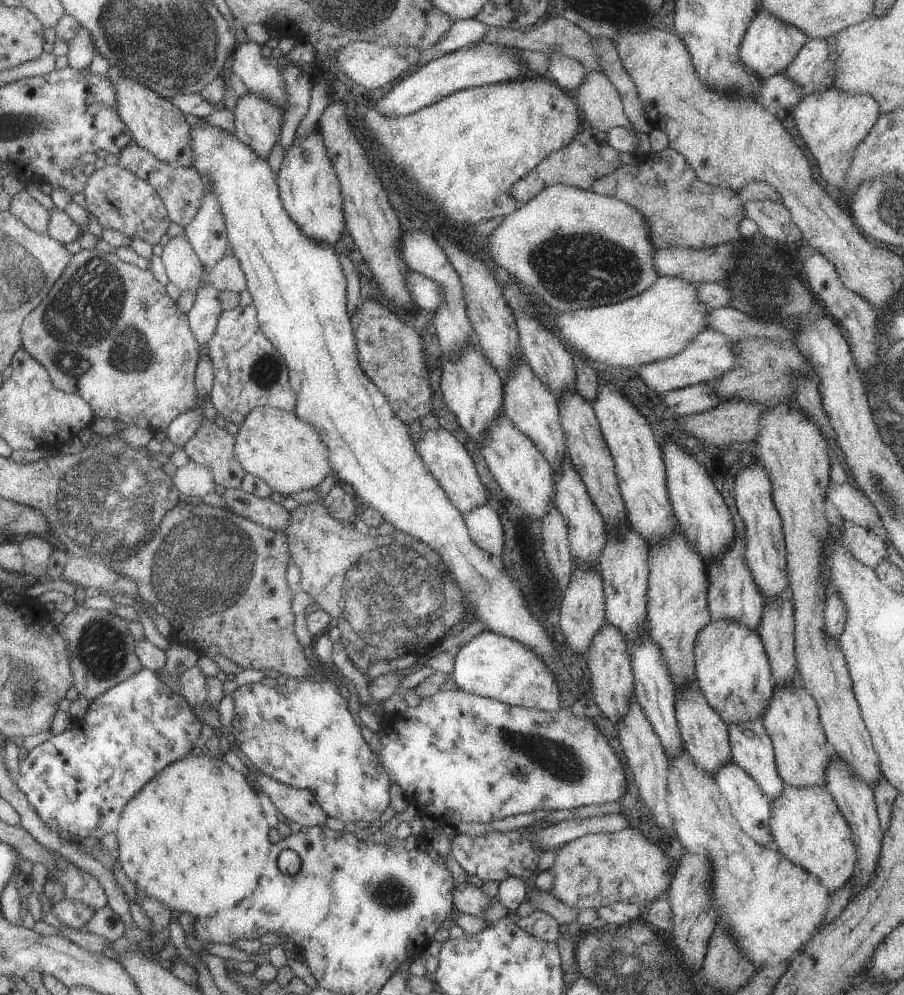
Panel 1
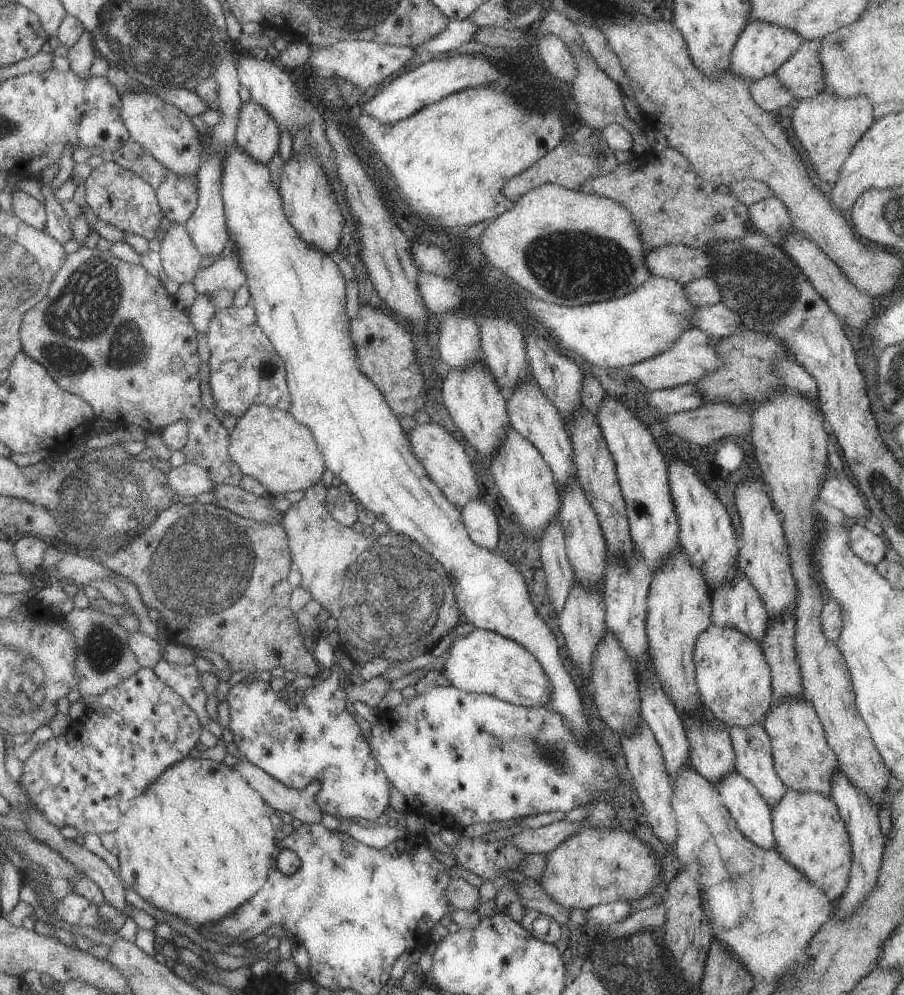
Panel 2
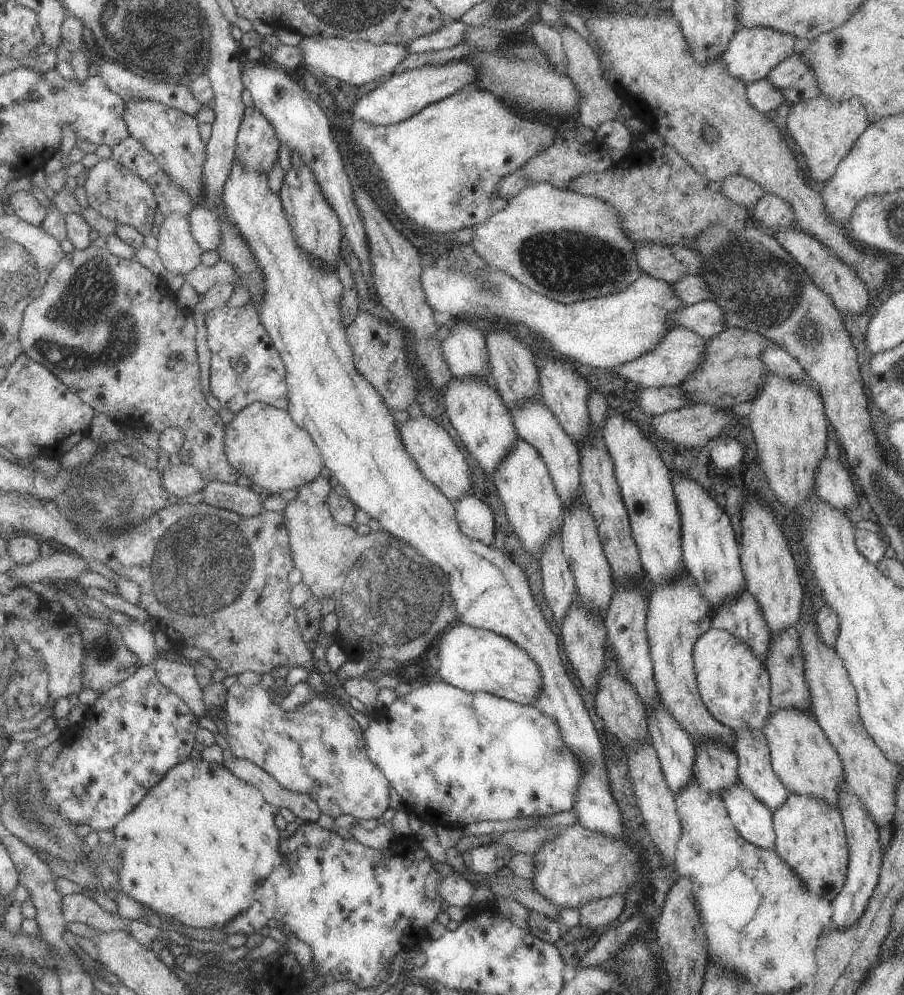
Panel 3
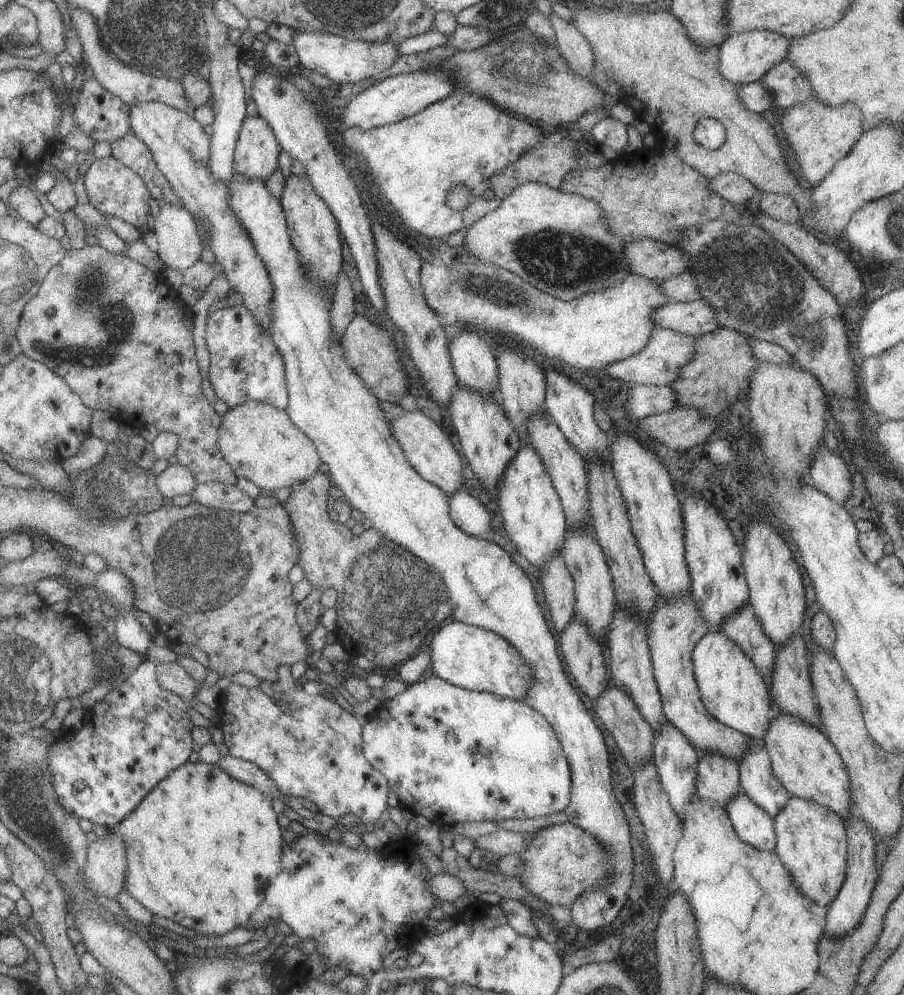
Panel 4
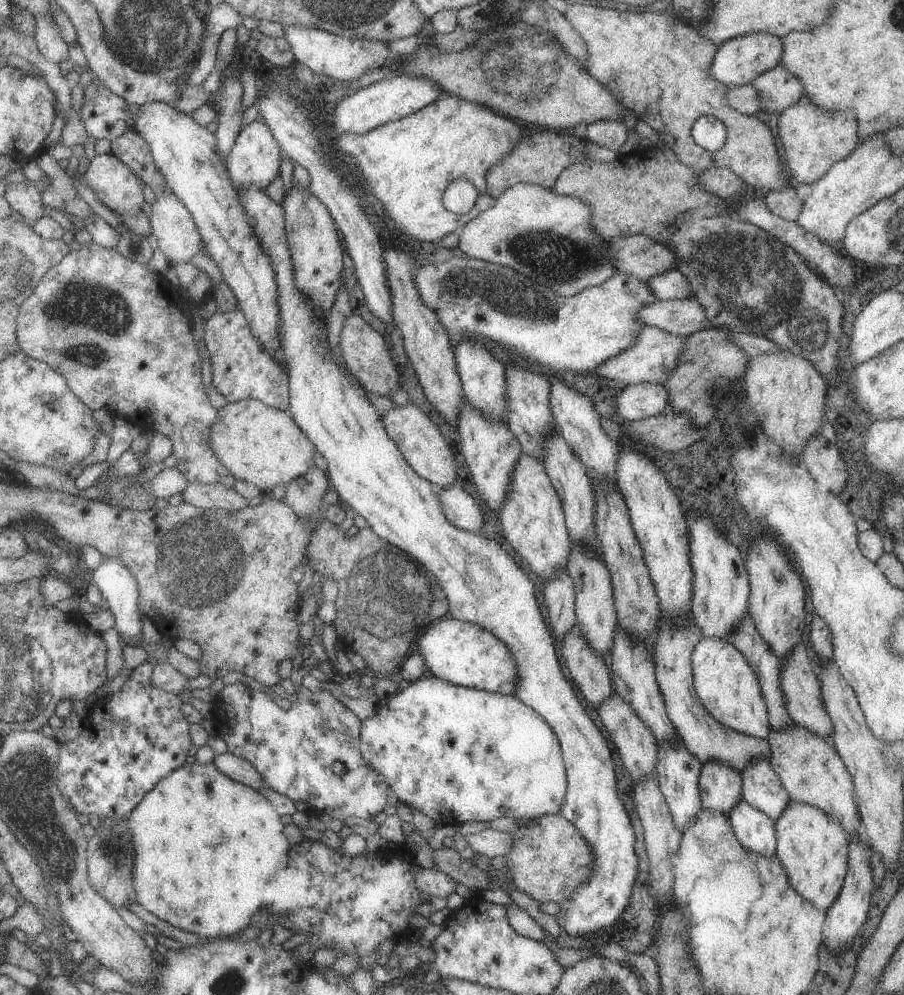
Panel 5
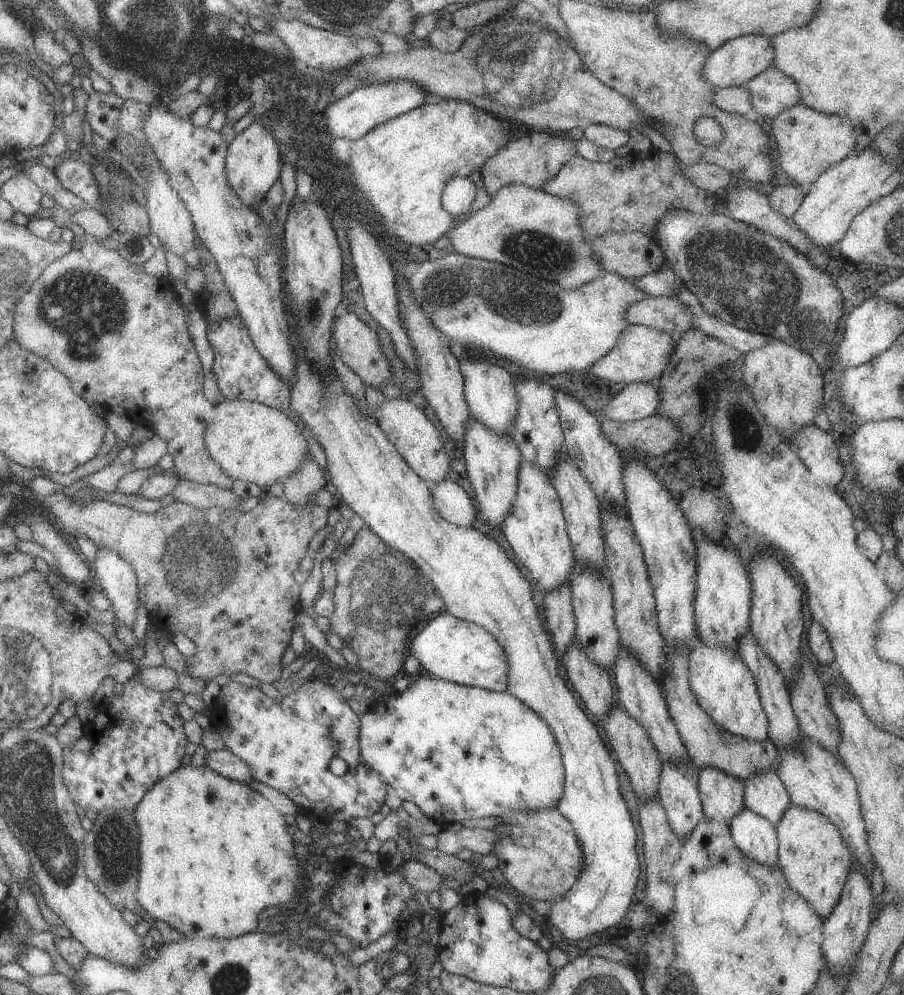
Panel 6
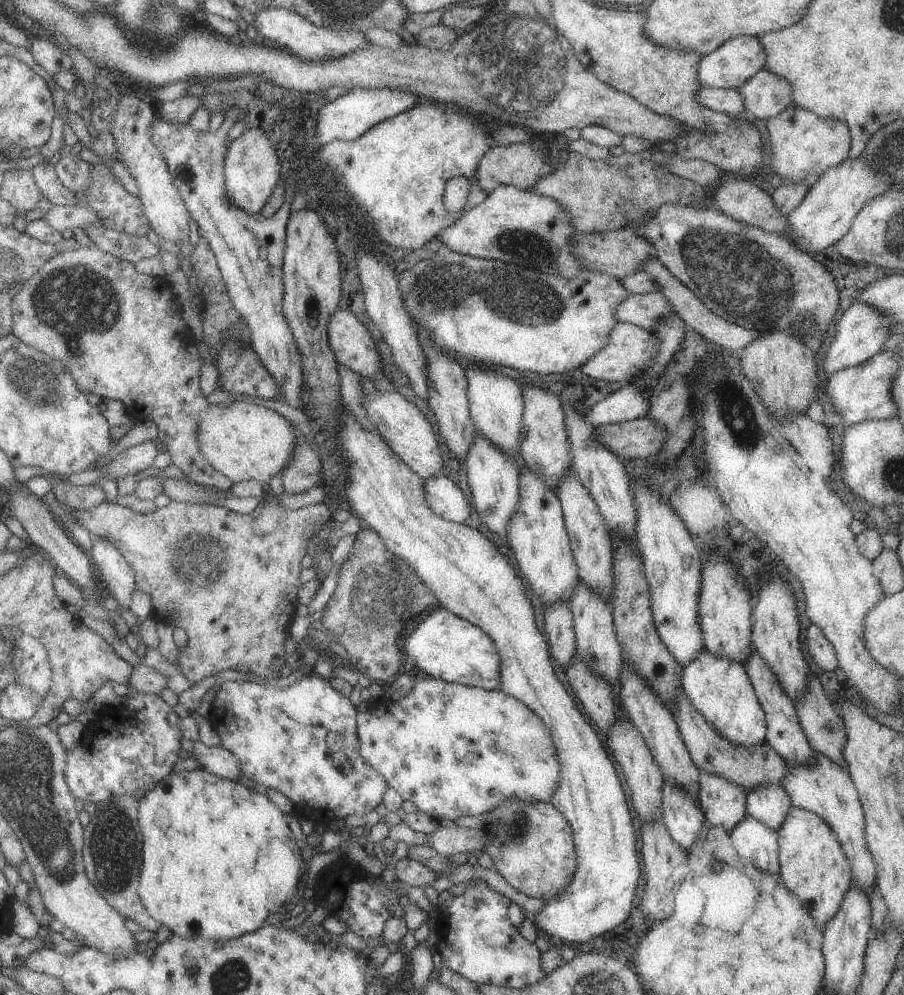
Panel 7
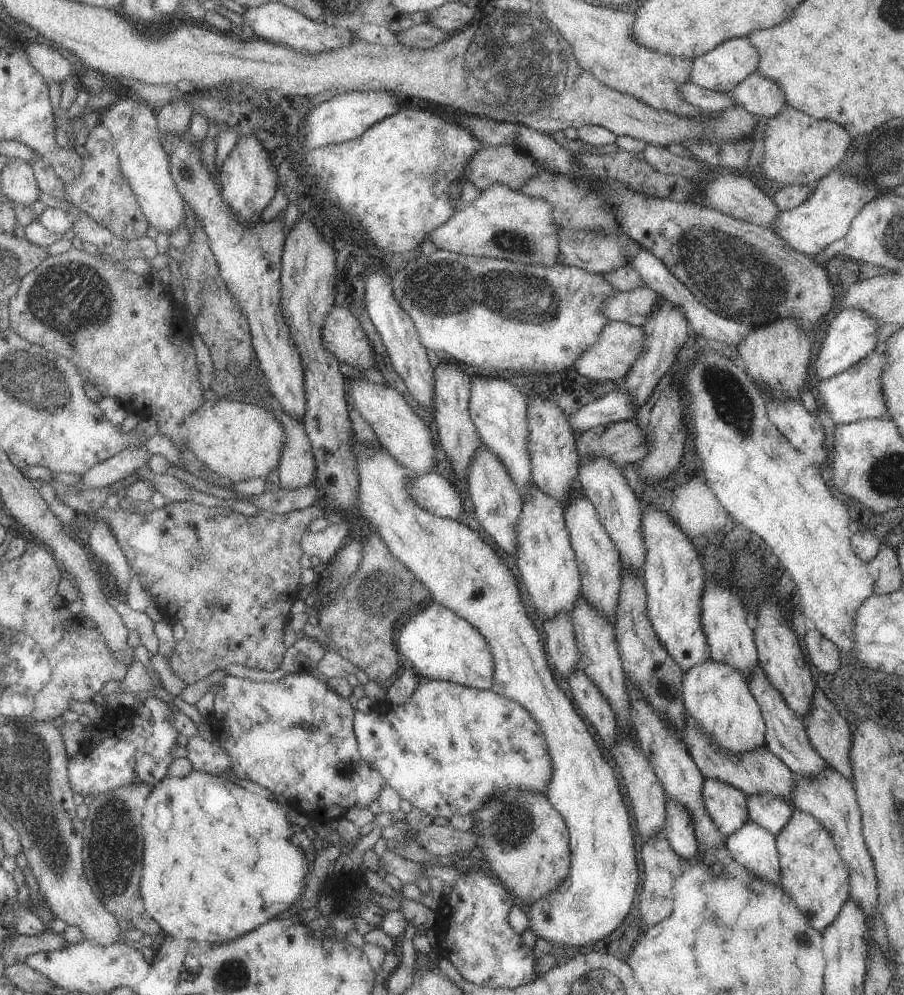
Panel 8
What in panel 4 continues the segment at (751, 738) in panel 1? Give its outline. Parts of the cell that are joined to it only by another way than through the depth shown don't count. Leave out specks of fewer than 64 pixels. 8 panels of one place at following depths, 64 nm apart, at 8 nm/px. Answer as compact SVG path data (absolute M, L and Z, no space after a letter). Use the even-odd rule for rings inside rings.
M753 739L750 744L739 762L741 790L770 817L776 817L786 807L791 795L774 775L764 740Z

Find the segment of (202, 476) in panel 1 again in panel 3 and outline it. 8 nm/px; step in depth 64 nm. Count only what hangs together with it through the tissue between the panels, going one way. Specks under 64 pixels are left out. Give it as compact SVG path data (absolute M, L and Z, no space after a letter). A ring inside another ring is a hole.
M181 463L178 466L168 468L161 474L162 485L170 495L182 499L202 492L208 481L204 481L202 476L192 466Z

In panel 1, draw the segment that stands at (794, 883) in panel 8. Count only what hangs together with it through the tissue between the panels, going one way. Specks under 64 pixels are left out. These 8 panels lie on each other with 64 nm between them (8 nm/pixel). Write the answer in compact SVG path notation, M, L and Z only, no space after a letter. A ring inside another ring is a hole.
M785 785L782 794L771 803L770 828L773 846L790 862L802 866L808 874L816 876L830 893L837 892L853 878L858 862L854 832L825 786L794 788Z

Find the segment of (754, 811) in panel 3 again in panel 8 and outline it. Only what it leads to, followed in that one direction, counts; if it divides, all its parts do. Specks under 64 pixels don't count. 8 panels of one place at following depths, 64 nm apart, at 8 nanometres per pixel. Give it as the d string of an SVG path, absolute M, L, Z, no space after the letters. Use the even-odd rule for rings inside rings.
M748 820L742 828L725 839L725 844L740 866L748 868L748 872L766 882L781 886L782 873L776 837L766 828Z

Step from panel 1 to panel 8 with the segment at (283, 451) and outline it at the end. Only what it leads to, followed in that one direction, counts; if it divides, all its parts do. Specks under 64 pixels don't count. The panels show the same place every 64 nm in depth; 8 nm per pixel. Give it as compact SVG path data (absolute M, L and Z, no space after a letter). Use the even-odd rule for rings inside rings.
M227 398L205 401L202 408L186 414L182 428L186 430L186 448L212 472L227 477L232 483L250 478L266 481L268 474L280 464L286 438L284 426L272 414L272 409Z

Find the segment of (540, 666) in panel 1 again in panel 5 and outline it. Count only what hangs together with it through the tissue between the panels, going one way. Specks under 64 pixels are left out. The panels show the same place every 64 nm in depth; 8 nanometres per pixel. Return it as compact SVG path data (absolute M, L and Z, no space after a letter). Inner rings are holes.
M449 615L432 623L416 640L415 650L424 658L429 669L428 673L446 680L454 685L471 687L500 695L513 695L517 682L516 666L512 654L494 634L473 623L466 623L452 619Z

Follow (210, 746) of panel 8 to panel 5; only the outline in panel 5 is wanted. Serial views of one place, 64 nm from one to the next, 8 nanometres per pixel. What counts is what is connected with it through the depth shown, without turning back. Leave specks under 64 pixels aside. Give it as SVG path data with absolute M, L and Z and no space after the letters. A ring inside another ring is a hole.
M227 752L225 754L216 754L213 764L219 772L227 775L232 781L244 784L256 791L264 785L269 788L263 782L258 770L255 770L254 766L245 759Z

